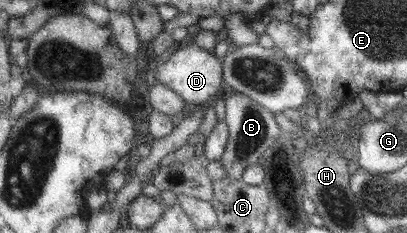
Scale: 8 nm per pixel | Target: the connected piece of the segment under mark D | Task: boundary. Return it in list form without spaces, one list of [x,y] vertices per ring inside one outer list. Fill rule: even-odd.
[[[182,43],[163,64],[157,65],[154,76],[155,81],[173,89],[189,108],[211,105],[220,93],[222,61],[194,43],[190,45]]]

